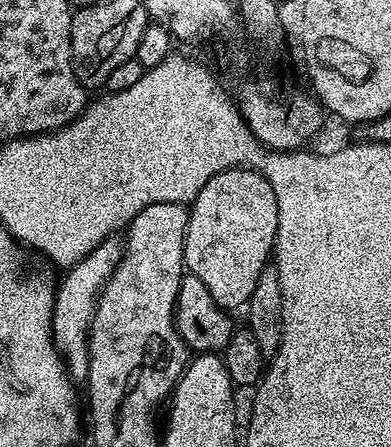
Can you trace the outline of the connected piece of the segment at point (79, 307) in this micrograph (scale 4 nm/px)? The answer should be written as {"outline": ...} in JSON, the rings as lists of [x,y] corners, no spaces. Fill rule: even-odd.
{"outline":[[[118,237],[107,238],[89,256],[85,256],[77,265],[70,267],[67,274],[55,286],[55,304],[53,306],[53,320],[51,321],[51,339],[63,358],[63,365],[72,379],[86,379],[89,368],[89,344],[87,337],[91,331],[91,321],[95,315],[95,305],[99,293],[109,280],[111,273],[123,253],[123,244]]]}

